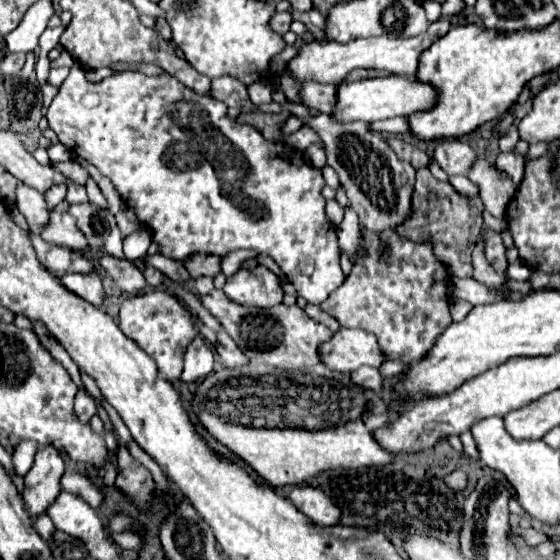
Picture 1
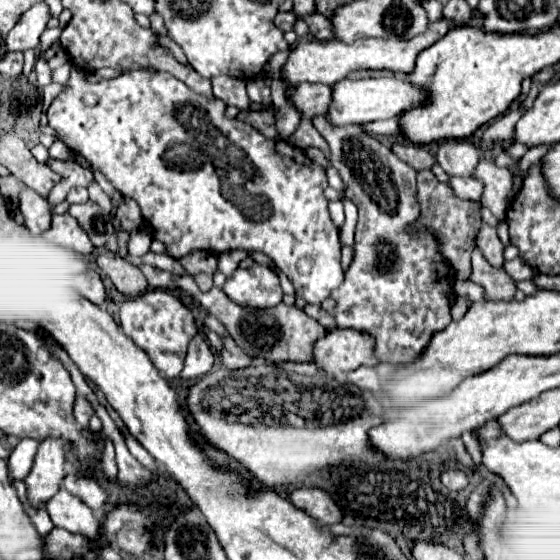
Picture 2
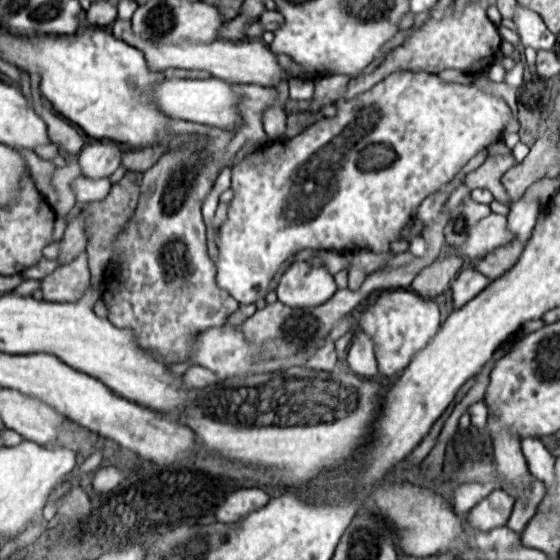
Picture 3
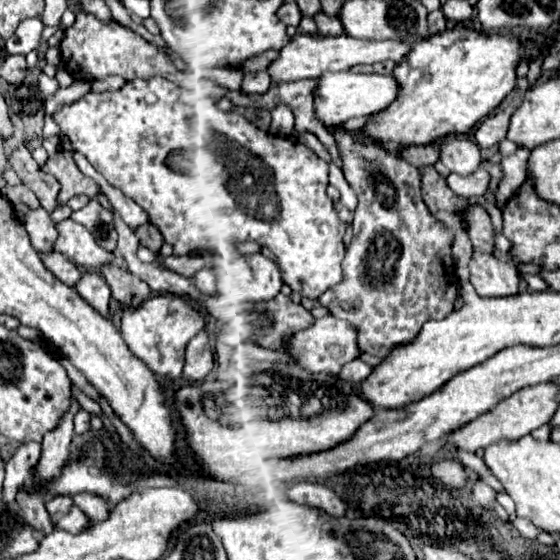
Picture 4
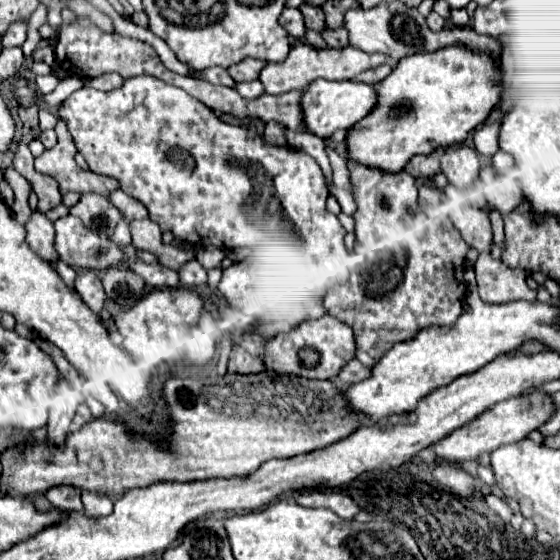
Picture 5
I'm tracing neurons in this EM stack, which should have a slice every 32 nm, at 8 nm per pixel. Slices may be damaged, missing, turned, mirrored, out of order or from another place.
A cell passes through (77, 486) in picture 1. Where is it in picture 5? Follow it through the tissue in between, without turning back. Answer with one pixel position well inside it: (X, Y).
(95, 507)

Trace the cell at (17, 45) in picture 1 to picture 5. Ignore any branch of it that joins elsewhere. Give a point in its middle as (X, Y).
(17, 35)

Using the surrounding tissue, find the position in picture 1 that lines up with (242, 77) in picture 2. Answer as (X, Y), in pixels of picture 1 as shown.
(242, 77)

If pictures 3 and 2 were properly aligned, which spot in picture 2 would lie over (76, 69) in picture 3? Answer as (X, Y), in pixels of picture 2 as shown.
(483, 69)

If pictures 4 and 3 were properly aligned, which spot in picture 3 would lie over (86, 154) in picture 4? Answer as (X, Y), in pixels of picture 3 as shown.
(474, 148)

